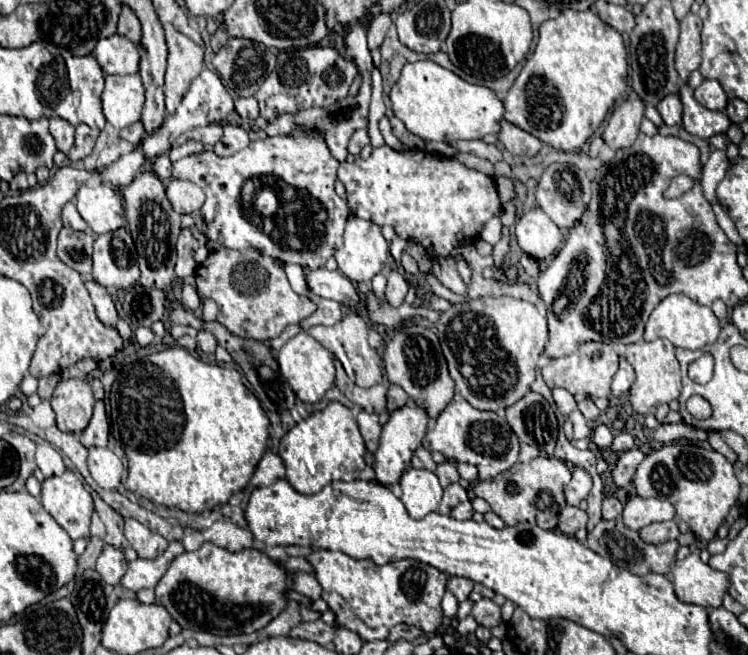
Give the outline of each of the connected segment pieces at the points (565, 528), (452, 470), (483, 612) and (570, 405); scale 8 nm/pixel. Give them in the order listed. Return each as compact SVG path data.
M567 506L561 510L559 514L559 530L563 534L569 534L573 536L579 528L583 528L587 524L587 514L585 510L581 508L575 508L575 506Z
M443 462L443 464L437 466L435 476L439 478L439 484L441 484L443 488L447 488L447 486L453 484L453 482L459 482L459 472L457 472L457 468L455 468L453 464L447 464L447 462Z
M481 598L479 602L475 602L471 614L477 620L477 624L481 624L485 628L493 628L493 626L499 626L503 622L501 620L501 608L489 598Z
M553 388L553 400L555 400L559 412L565 414L565 416L569 416L569 414L577 408L577 402L575 402L573 394L569 394L569 392L563 390L563 388Z

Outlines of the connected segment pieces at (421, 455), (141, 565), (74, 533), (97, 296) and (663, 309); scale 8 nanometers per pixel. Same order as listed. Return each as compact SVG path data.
M421 446L421 448L417 448L417 450L415 451L414 456L412 458L412 466L413 461L415 461L415 458L417 459L418 464L420 464L420 467L427 470L431 470L431 472L433 472L433 470L435 470L435 466L437 466L437 464L433 462L431 454L429 454L429 452L427 452L427 450L423 448L423 446Z
M171 542L167 546L167 550L163 552L163 556L157 556L155 560L147 560L147 558L137 558L133 562L129 562L129 570L127 574L121 578L121 586L137 592L141 588L155 588L157 582L163 578L163 574L167 572L171 560L175 556L181 555L183 546L179 542Z
M71 470L43 482L41 504L73 540L89 538L95 504L91 494Z
M89 280L85 282L89 294L91 294L91 300L93 300L93 306L95 306L95 312L99 316L99 320L107 326L115 326L119 316L117 316L117 310L115 310L115 304L111 300L111 296L107 294L107 290L103 286L99 286L97 282Z
M671 294L667 296L649 316L649 322L645 326L645 340L657 340L657 338L667 338L671 340L677 348L689 348L689 350L699 350L707 344L713 344L719 338L721 326L717 316L709 306L701 306L693 302L689 296L683 294Z

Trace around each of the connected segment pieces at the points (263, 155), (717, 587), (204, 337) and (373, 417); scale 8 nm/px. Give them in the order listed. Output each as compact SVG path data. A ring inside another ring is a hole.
M273 136L255 140L241 152L221 158L215 152L191 154L173 162L173 178L189 180L203 188L205 204L201 216L205 222L205 236L225 248L245 250L257 248L285 264L299 264L303 268L321 268L343 244L343 228L349 216L349 206L335 192L339 162L331 156L327 144L319 138L305 136Z
M697 554L677 560L671 568L671 574L677 598L707 610L719 608L723 594L729 590L729 576L701 562Z
M201 330L201 332L197 334L197 348L199 348L201 352L205 352L205 354L215 352L215 348L217 348L215 336L213 336L211 332L207 332L207 330Z
M361 410L357 416L357 422L359 422L359 430L361 430L361 436L365 440L367 450L375 452L379 446L379 436L381 436L381 426L379 426L377 414L369 414L369 412Z

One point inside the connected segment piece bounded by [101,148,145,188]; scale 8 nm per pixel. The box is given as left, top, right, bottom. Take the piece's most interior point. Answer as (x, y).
(120, 173)

